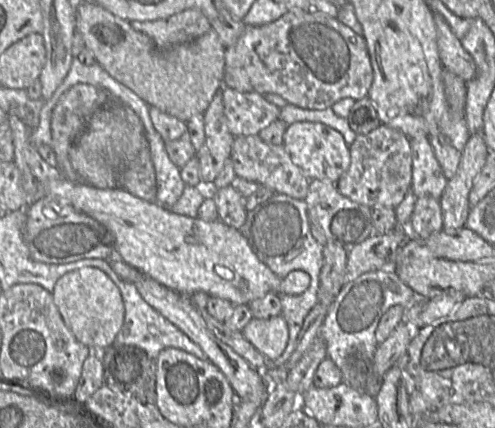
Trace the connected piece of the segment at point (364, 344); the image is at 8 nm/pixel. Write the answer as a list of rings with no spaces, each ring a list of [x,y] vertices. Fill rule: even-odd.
[[[381,269],[362,274],[345,284],[332,303],[319,329],[330,358],[340,369],[342,383],[362,392],[373,373],[374,353],[378,342],[375,332],[382,316],[395,305],[409,305],[419,297],[393,269]]]

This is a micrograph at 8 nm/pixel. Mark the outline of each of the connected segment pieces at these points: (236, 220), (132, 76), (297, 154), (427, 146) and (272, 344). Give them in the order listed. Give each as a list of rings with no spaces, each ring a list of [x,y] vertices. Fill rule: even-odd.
[[[232,185],[220,189],[210,189],[210,193],[215,200],[219,219],[239,230],[247,217],[245,198]]]
[[[77,1],[75,3],[75,32],[83,38],[85,48],[93,52],[96,63],[113,78],[131,89],[149,106],[155,106],[181,121],[187,122],[196,114],[204,113],[216,93],[222,87],[226,87],[223,86],[226,47],[212,28],[194,41],[161,50],[149,36],[135,30],[129,21],[115,16],[95,2]]]
[[[295,122],[288,125],[282,145],[290,154],[293,162],[310,180],[330,181],[336,184],[350,165],[349,145],[342,134],[320,122]]]
[[[420,135],[410,138],[412,149],[412,184],[411,191],[417,198],[433,197],[440,199],[448,179],[445,177],[430,138]]]
[[[282,315],[269,319],[252,317],[241,332],[270,363],[282,355],[289,339],[288,325]]]

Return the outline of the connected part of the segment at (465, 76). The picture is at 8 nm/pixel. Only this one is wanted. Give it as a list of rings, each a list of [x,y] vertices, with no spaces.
[[[434,13],[437,31],[439,57],[443,66],[465,82],[472,80],[477,73],[476,64],[470,54],[462,47],[461,41],[454,35],[451,28],[440,15]]]

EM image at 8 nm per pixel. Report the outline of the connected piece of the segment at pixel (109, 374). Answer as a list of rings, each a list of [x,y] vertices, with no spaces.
[[[129,345],[110,346],[100,352],[100,358],[108,387],[131,393],[143,404],[155,404],[156,359]]]

